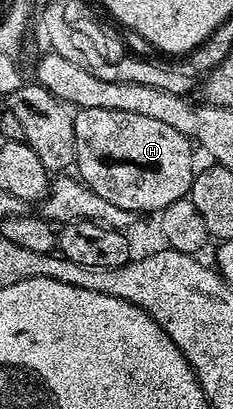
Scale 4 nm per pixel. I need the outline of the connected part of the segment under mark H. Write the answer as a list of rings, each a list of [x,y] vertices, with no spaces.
[[[85,109],[74,115],[75,122],[75,172],[82,184],[89,187],[99,198],[107,198],[114,206],[120,206],[134,214],[153,212],[160,214],[171,202],[179,202],[189,195],[189,187],[193,184],[195,167],[193,168],[194,145],[190,139],[175,130],[174,127],[158,119],[147,118],[146,115],[127,113],[122,110]]]

